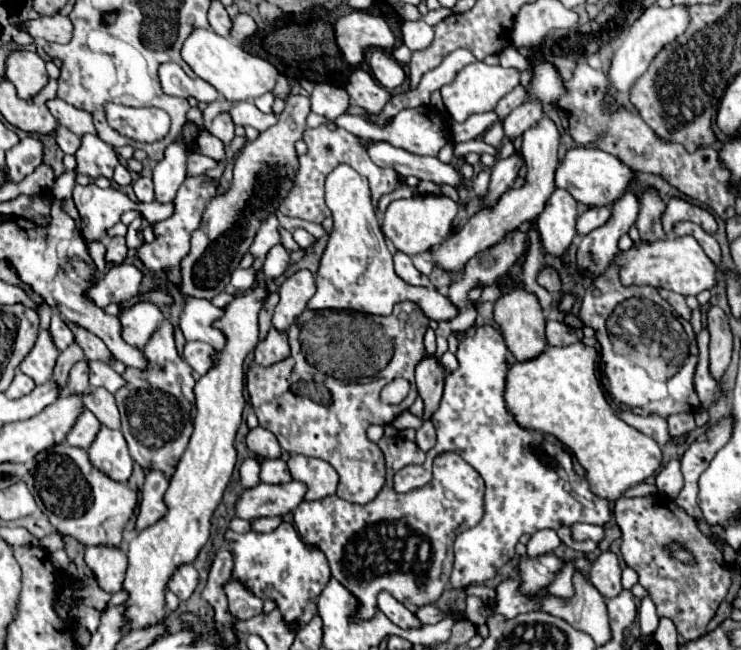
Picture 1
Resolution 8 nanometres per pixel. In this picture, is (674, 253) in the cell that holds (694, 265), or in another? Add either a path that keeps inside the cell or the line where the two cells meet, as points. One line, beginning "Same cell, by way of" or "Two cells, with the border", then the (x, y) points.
Same cell, by way of (683, 258)

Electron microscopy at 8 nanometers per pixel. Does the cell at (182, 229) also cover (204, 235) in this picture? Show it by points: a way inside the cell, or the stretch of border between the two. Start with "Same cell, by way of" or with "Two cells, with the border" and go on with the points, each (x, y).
Two cells, with the border (180, 289), (182, 286), (180, 263), (190, 252), (192, 233), (202, 224), (202, 217), (208, 203), (217, 195)

